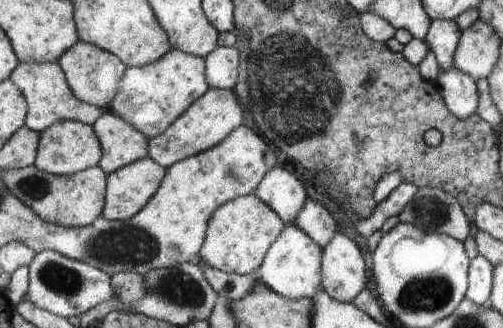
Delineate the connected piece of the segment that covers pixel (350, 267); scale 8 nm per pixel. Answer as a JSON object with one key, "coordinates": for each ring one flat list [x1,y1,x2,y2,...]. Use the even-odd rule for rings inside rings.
{"coordinates":[[336,233,334,241,324,249,322,282,326,293,338,303,354,303,354,299,366,289,366,277,368,277,368,267,358,245,350,237]]}

